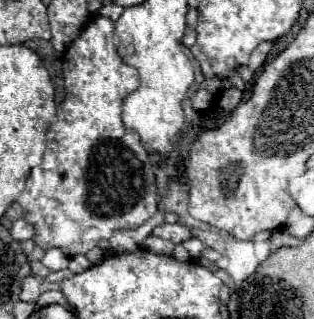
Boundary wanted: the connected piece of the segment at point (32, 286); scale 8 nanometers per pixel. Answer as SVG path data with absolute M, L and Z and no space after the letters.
M25 277L19 299L21 299L21 301L37 301L37 297L41 295L39 285L41 285L39 279L35 279L35 277Z

